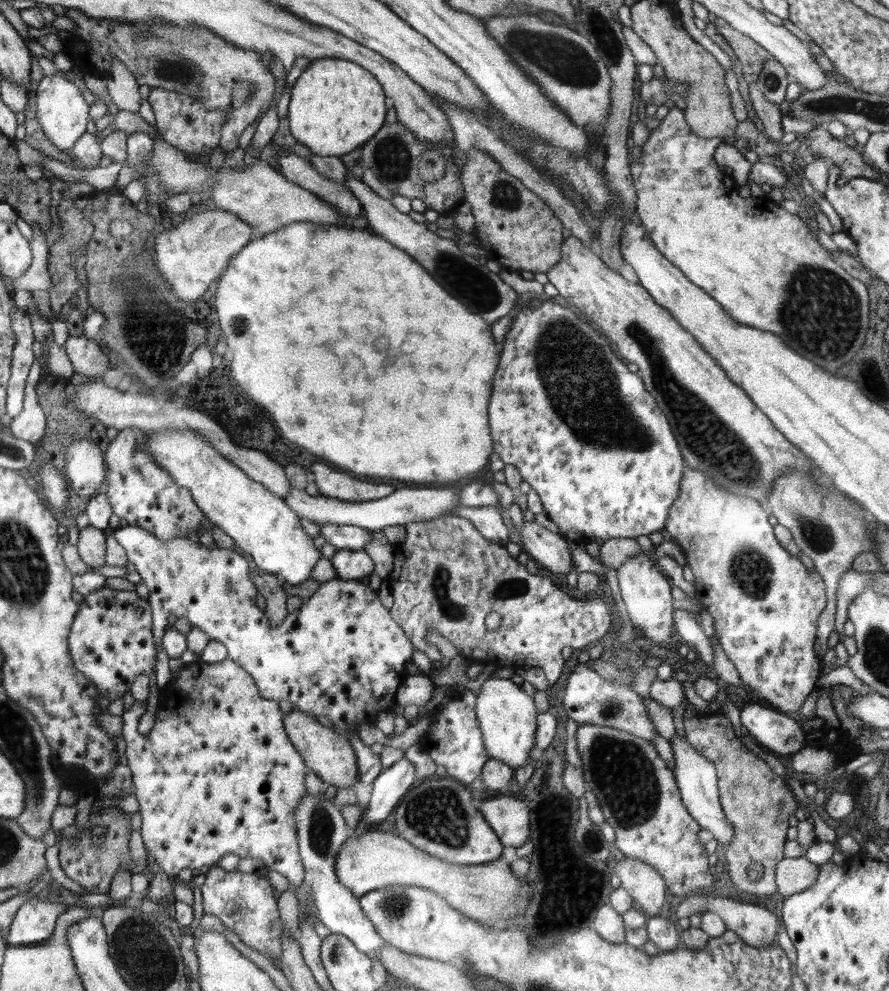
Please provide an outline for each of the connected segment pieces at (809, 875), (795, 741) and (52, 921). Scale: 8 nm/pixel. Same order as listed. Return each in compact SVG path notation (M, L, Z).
M783 858L775 870L777 896L786 898L804 892L816 882L820 865L810 862L807 858Z
M746 703L744 709L740 711L741 723L749 730L749 735L761 746L766 747L774 755L790 755L802 750L806 744L807 729L800 726L795 719L788 717L784 713L766 707L762 703Z
M28 902L22 904L7 936L8 945L20 947L38 945L44 940L50 940L54 934L58 916L67 912L70 906L64 903Z

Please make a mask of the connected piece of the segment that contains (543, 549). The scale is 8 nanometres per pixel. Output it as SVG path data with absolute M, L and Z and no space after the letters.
M524 521L520 531L522 552L552 572L567 574L575 568L566 541L536 521Z

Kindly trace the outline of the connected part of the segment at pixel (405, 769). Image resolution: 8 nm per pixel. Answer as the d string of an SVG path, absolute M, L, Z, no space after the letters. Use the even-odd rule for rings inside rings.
M405 757L392 764L374 779L370 800L365 806L364 817L368 827L384 822L392 810L411 789L416 776L416 768Z

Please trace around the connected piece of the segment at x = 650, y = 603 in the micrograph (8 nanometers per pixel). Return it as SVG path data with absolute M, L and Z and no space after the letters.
M642 552L624 561L618 571L618 582L626 610L630 617L630 622L636 628L640 628L645 636L651 638L656 644L668 644L672 642L672 635L675 634L673 628L673 608L672 586L668 577L654 562Z

